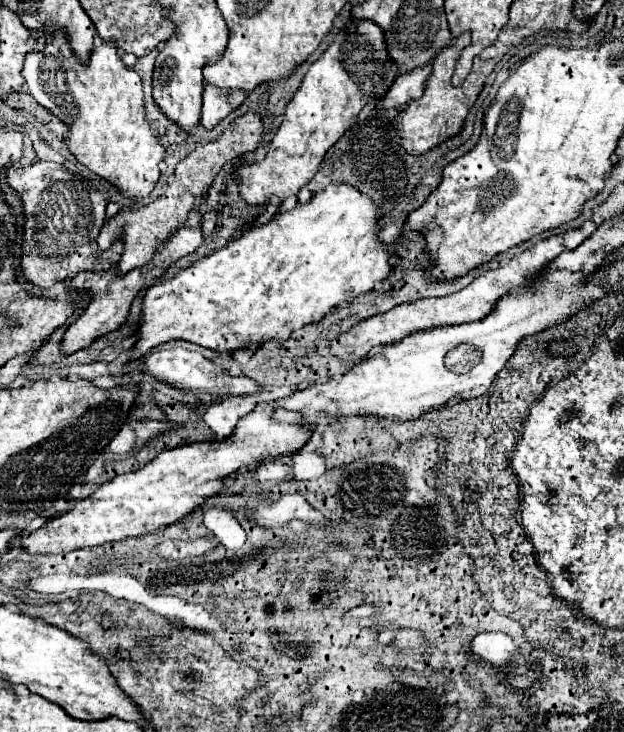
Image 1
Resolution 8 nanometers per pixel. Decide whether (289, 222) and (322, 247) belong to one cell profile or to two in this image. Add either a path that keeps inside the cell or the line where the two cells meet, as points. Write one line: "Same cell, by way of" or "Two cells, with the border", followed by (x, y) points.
Same cell, by way of (321, 248)

